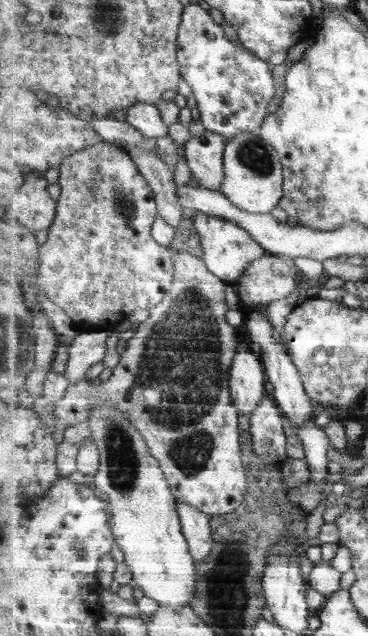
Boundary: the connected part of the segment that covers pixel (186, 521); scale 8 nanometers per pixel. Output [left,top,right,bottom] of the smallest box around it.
[177,503,215,567]

